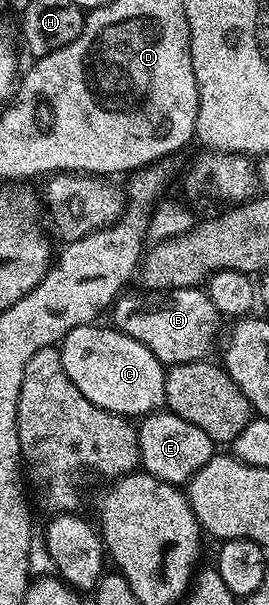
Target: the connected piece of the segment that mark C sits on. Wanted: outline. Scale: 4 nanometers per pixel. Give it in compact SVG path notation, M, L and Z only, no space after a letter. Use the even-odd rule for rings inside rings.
M88 323L76 327L61 340L59 350L63 361L63 373L71 377L71 385L75 385L75 389L79 389L79 393L83 393L83 397L87 397L91 405L99 405L99 409L107 409L116 415L144 417L153 411L162 410L165 407L166 364L160 363L155 353L151 353L147 345L135 341L135 337L127 337L112 325L101 326Z

